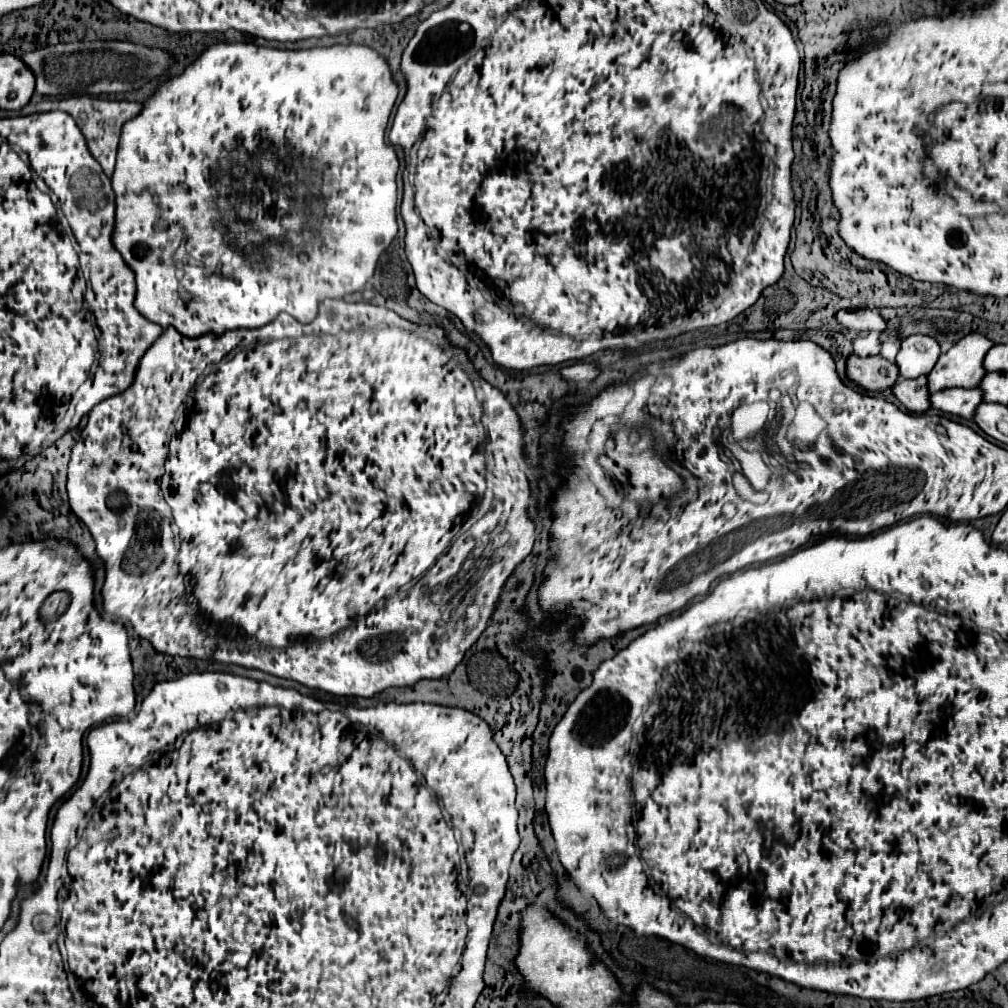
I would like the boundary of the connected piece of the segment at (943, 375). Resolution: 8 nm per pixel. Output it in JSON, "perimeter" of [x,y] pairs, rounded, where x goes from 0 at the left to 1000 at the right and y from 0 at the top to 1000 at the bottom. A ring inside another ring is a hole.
{"perimeter":[[[963,330],[949,338],[939,350],[936,350],[922,370],[922,388],[930,390],[934,386],[965,386],[971,384],[977,374],[975,356],[987,340],[973,330]]]}

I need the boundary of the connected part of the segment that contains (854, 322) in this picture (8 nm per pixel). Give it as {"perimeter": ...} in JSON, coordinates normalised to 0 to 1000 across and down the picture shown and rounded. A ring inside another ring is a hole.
{"perimeter":[[[850,307],[850,309],[832,309],[830,316],[836,324],[846,328],[870,328],[880,326],[880,318],[868,307]]]}

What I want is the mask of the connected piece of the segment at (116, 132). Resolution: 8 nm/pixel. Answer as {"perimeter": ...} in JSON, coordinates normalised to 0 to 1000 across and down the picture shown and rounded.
{"perimeter":[[[74,96],[74,98],[66,98],[66,102],[59,104],[61,110],[68,112],[76,126],[82,128],[82,134],[86,138],[86,146],[90,150],[90,154],[100,162],[102,170],[110,176],[114,170],[114,160],[116,160],[116,148],[118,148],[118,138],[120,138],[120,128],[126,120],[130,120],[130,116],[134,116],[134,112],[142,110],[140,102],[106,102],[106,100],[90,100],[90,96]]]}

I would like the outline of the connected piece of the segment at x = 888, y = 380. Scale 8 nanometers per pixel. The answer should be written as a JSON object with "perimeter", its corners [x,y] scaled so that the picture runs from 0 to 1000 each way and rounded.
{"perimeter":[[[844,352],[840,358],[840,372],[860,388],[880,388],[892,378],[892,366],[888,360],[868,354]]]}

